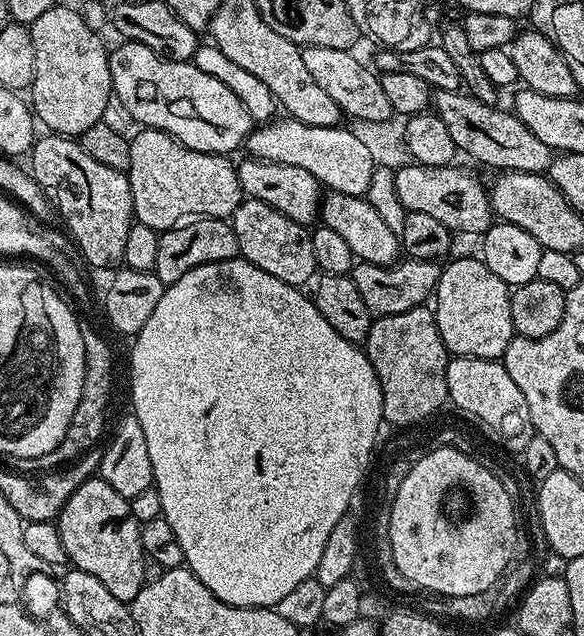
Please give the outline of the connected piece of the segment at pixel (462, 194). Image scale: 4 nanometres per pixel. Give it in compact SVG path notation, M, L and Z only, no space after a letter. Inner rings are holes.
M414 161L408 167L395 171L397 197L407 212L426 213L427 216L441 221L452 233L459 231L463 235L482 236L491 228L493 210L491 197L485 183L482 183L471 171L460 165L449 167L430 167Z

